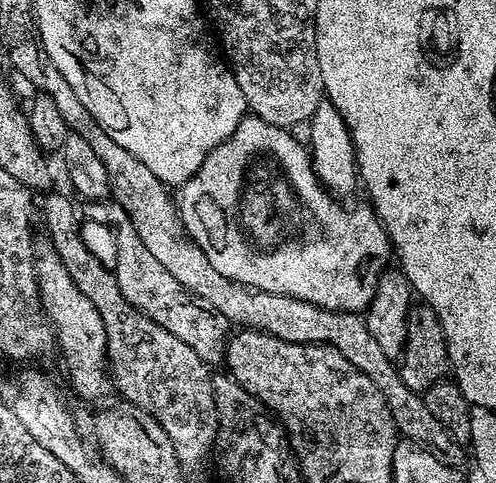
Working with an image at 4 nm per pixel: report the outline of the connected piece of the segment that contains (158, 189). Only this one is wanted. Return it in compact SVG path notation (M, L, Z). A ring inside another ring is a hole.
M60 73L42 76L42 80L46 80L42 92L50 95L56 102L69 131L80 134L100 157L100 162L104 162L104 170L108 170L110 196L124 210L124 214L128 214L130 225L136 230L136 234L140 234L140 242L148 246L152 258L156 258L156 262L160 262L160 266L164 266L164 270L168 270L168 274L172 274L172 278L176 278L180 286L188 289L193 296L200 297L205 304L212 306L212 310L224 314L224 318L239 329L263 332L272 338L293 344L326 344L344 354L344 358L348 358L348 362L352 362L356 370L368 374L376 390L384 394L384 402L388 402L388 410L392 410L392 418L405 439L430 449L435 456L442 457L451 466L461 465L463 445L451 436L446 427L436 422L435 416L428 411L425 399L404 386L402 373L395 361L390 360L388 354L384 354L384 349L376 343L376 338L372 338L372 330L368 330L365 315L328 310L312 302L284 294L272 294L259 288L247 288L245 284L224 278L224 274L220 274L212 266L212 262L208 262L204 252L186 235L175 201L170 201L170 196L166 193L169 192L167 185L156 178L156 174L152 174L152 170L148 170L148 166L144 166L144 162L140 162L136 154L124 150L120 142L114 141L106 133L104 126L100 126L100 122L96 122L96 118L92 118L92 114L84 110L80 98L76 98L76 90L72 90L72 86L64 82Z

